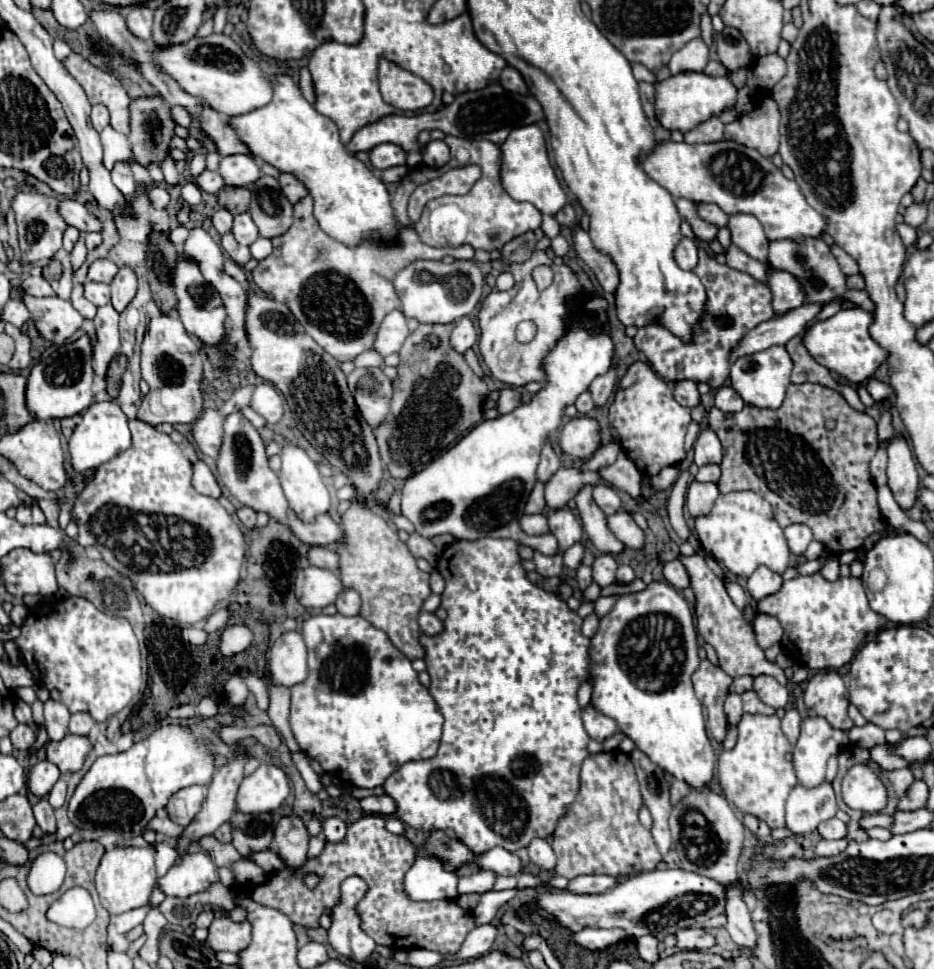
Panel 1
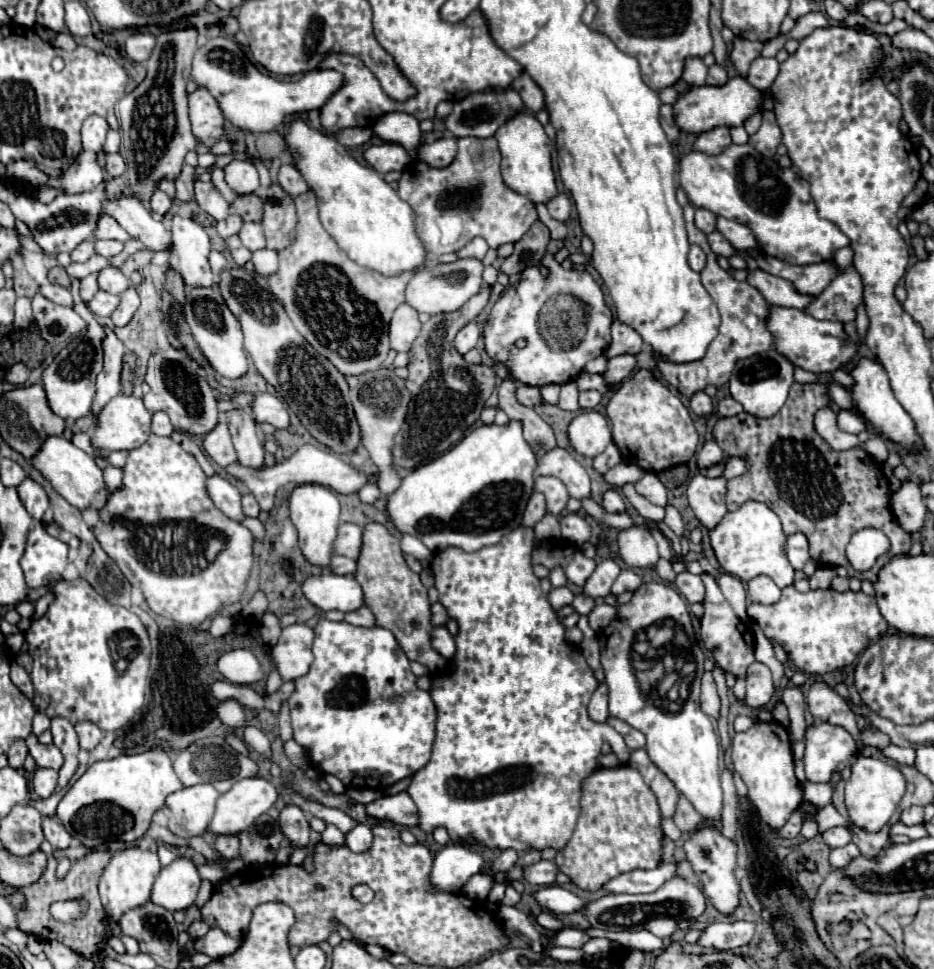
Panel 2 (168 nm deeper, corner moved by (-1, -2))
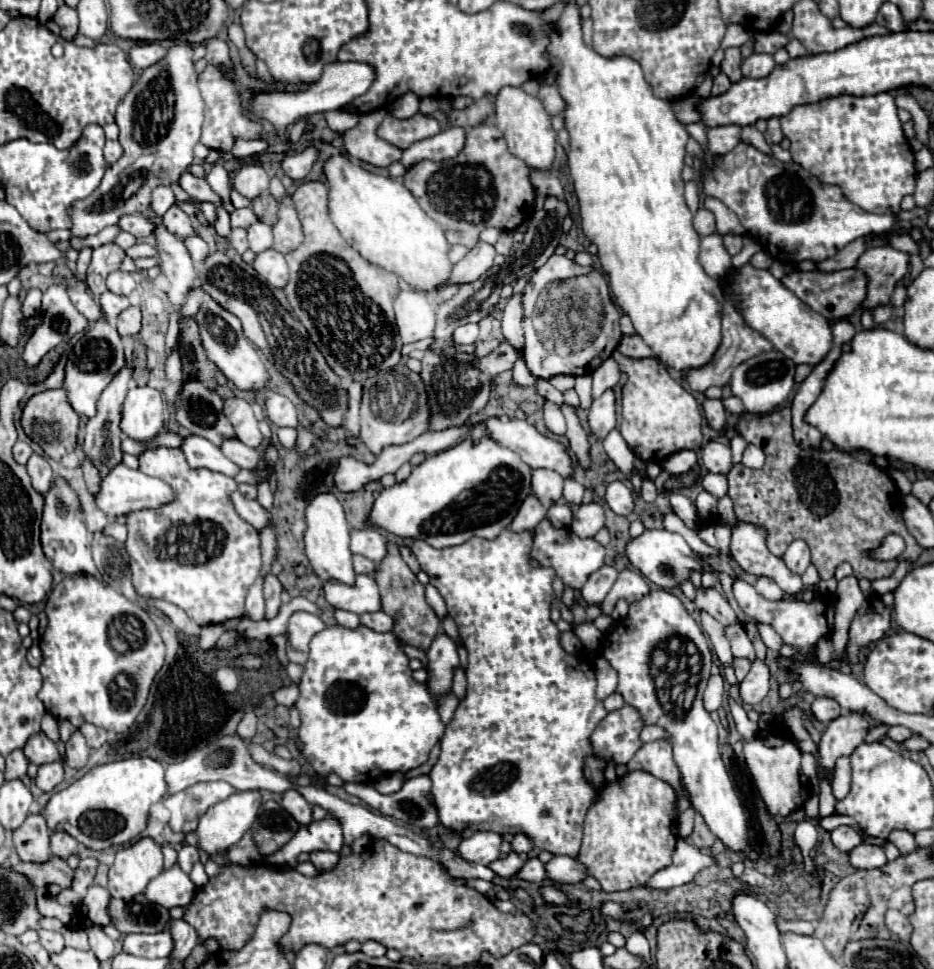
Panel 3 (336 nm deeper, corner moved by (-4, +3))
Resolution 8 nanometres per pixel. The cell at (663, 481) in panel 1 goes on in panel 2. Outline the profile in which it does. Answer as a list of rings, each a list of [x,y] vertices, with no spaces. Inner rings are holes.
[[[644,473],[642,479],[636,481],[634,485],[636,485],[636,491],[638,491],[640,495],[644,495],[650,503],[662,505],[662,507],[668,505],[668,489],[666,489],[666,485],[658,479],[656,473]]]

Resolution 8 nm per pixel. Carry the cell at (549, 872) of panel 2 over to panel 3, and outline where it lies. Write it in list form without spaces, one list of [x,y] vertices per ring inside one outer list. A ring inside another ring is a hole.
[[[555,856],[545,866],[547,866],[549,880],[559,884],[579,884],[589,876],[587,868],[571,856]]]

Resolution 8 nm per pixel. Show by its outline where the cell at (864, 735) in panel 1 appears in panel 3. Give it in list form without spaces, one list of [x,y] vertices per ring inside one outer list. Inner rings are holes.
[[[891,726],[889,732],[887,732],[887,736],[891,740],[895,740],[895,742],[905,742],[907,738],[913,736],[913,732],[909,728],[905,728],[905,726]]]

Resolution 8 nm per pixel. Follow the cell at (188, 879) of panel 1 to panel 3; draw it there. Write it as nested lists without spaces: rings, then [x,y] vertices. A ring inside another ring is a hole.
[[[177,864],[171,870],[163,870],[157,878],[149,882],[145,888],[145,896],[149,902],[155,902],[163,908],[187,906],[195,896],[195,884],[191,882],[189,874],[185,874]]]

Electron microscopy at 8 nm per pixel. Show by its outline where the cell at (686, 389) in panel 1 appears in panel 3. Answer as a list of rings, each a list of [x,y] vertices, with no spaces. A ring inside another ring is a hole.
[[[705,400],[703,404],[703,414],[709,422],[709,426],[717,432],[723,432],[725,430],[725,424],[727,424],[727,416],[725,416],[725,408],[721,404],[721,400]]]

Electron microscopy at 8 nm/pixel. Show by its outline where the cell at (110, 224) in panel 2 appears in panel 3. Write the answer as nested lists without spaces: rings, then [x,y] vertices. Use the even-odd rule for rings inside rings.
[[[143,214],[123,216],[123,218],[119,220],[119,228],[125,230],[125,232],[131,232],[137,240],[147,238],[147,236],[153,234],[153,230],[155,230],[155,226],[151,224],[151,220],[147,220]]]

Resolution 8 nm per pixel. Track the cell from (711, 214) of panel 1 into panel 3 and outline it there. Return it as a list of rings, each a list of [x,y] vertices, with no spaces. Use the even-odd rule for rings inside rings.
[[[699,208],[699,212],[693,218],[693,226],[699,236],[709,236],[715,232],[715,216],[707,208]]]

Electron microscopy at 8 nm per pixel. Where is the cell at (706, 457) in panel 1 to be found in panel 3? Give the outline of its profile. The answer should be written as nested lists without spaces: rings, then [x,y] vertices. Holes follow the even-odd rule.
[[[709,442],[701,450],[701,462],[713,474],[729,474],[729,470],[733,468],[731,448],[719,442]]]

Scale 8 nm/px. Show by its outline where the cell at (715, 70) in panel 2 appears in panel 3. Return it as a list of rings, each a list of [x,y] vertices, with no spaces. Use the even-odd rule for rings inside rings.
[[[721,72],[719,76],[715,76],[715,78],[713,78],[713,90],[711,90],[711,96],[719,96],[719,94],[727,92],[727,90],[729,90],[729,86],[731,86],[729,78]]]

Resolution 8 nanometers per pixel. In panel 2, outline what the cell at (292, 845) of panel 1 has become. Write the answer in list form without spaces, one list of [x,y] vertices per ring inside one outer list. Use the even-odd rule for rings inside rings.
[[[286,805],[280,811],[280,829],[284,833],[284,837],[292,843],[292,847],[302,849],[310,845],[310,825],[308,825],[308,817],[306,813],[296,807],[296,805]]]

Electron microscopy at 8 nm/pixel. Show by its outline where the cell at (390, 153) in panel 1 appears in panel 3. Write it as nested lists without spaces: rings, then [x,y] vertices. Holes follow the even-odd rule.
[[[385,108],[359,114],[359,124],[343,132],[343,144],[351,158],[369,162],[379,168],[387,168],[401,158],[401,150],[377,136],[377,126],[385,118]]]

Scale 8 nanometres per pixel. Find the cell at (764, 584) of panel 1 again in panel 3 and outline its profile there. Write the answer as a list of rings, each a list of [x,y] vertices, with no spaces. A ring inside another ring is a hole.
[[[759,578],[755,584],[755,590],[767,600],[781,600],[783,598],[783,590],[771,578]]]

